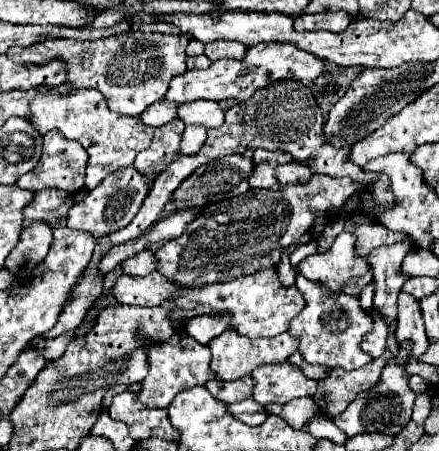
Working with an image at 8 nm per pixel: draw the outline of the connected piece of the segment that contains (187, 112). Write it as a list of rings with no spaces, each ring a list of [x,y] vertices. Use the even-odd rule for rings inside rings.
[[[192,101],[178,107],[178,117],[184,125],[204,123],[208,129],[214,129],[224,123],[224,109],[216,101]]]

